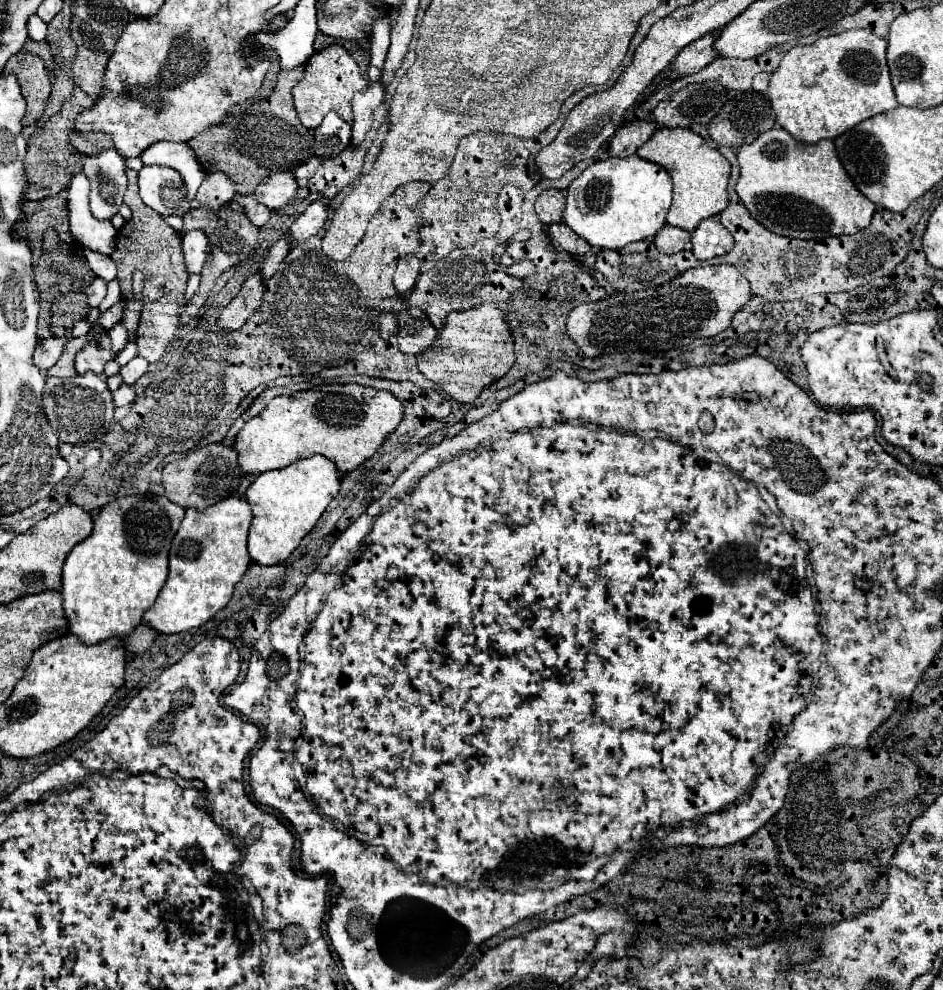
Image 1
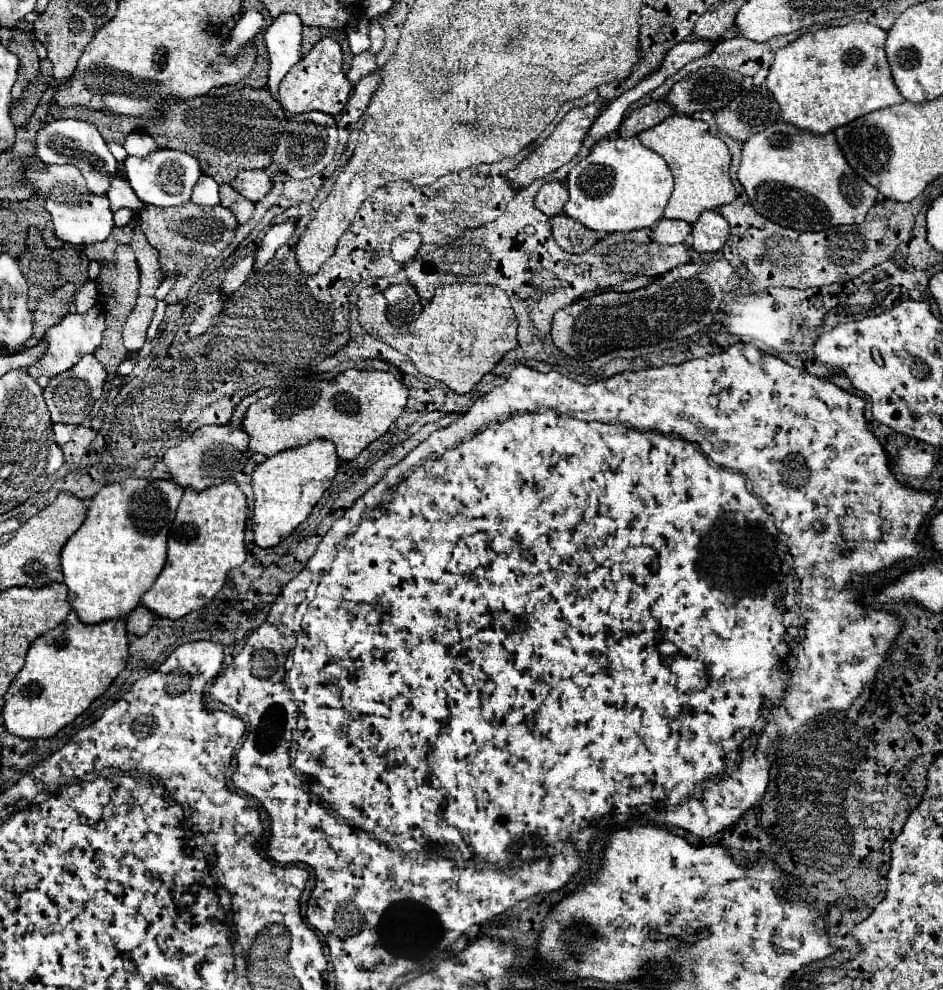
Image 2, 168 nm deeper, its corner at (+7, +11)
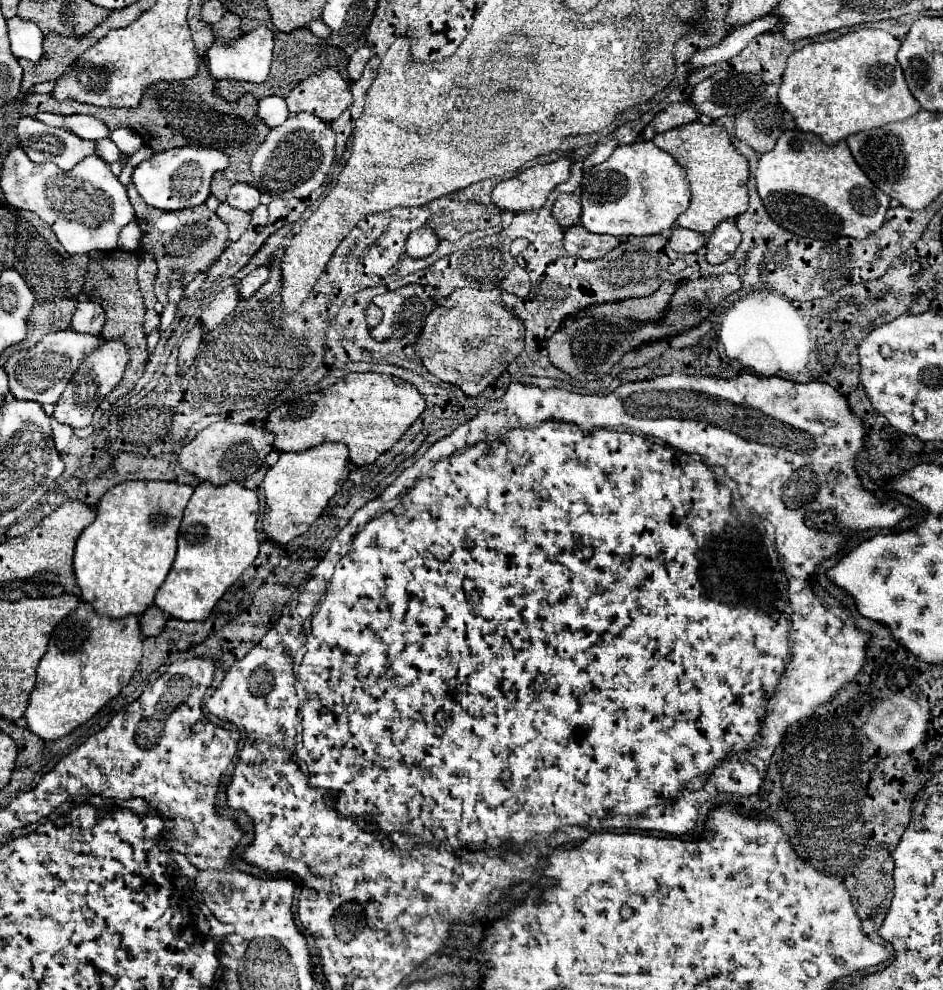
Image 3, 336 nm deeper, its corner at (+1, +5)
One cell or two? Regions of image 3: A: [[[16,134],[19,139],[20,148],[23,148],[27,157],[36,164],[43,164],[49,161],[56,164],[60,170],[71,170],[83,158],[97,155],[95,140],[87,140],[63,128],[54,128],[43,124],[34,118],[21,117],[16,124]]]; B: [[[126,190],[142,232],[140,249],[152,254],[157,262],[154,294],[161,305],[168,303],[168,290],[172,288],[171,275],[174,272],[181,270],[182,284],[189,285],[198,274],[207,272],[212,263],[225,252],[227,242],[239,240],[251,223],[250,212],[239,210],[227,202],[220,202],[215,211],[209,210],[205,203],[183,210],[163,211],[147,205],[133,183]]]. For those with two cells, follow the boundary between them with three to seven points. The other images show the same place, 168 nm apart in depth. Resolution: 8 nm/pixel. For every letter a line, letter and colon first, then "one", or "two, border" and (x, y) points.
A: one
B: two, border (214, 212), (226, 223), (228, 239), (230, 241)

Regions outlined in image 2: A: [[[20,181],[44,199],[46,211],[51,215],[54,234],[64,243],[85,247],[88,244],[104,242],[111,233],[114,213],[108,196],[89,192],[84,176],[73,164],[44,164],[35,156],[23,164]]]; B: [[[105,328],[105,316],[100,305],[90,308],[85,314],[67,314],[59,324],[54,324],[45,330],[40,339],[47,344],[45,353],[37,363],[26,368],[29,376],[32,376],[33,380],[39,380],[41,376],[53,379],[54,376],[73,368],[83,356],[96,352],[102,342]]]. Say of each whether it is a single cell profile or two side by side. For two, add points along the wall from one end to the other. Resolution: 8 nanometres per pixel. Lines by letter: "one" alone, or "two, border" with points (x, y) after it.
A: one
B: one

